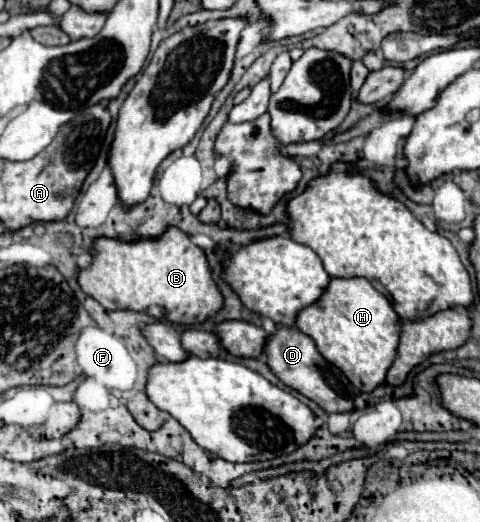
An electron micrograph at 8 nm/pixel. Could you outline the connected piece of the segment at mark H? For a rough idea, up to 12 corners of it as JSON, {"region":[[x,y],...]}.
{"region":[[362,277],[332,279],[296,327],[356,389],[394,363],[402,317]]}

